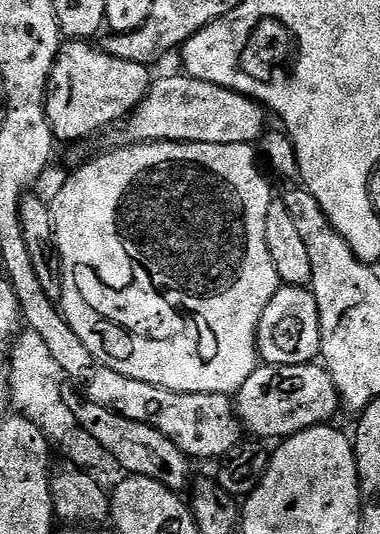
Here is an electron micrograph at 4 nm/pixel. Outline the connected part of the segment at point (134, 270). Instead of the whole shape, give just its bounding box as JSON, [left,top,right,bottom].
[50,141,281,395]

